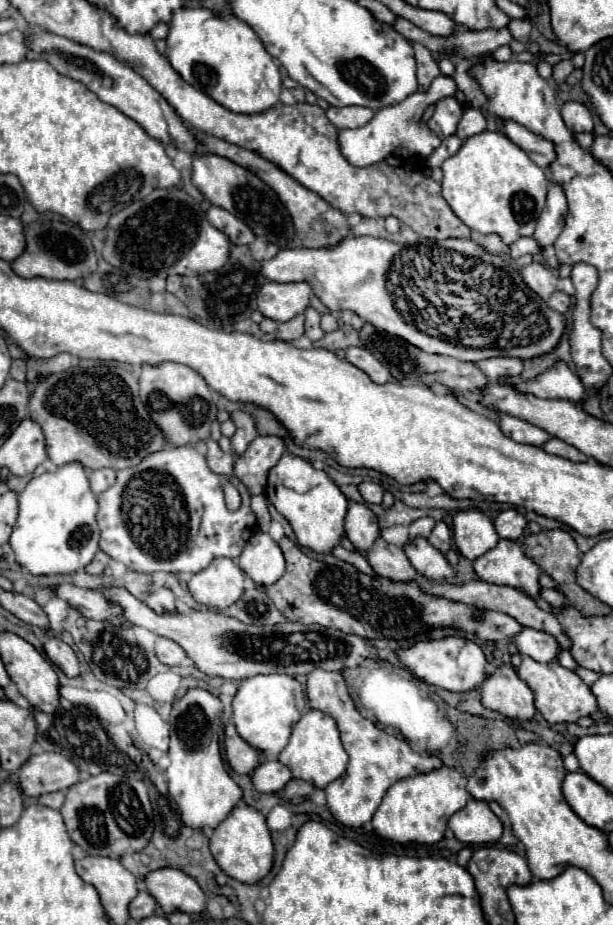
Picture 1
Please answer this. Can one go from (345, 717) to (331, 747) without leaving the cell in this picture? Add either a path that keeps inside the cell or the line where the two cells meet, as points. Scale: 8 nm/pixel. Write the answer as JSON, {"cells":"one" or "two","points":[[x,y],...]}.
{"cells":"two","points":[[311,708],[330,715],[336,722],[342,745],[349,757],[346,772],[341,777],[338,777],[336,781],[332,781],[325,790]]}

